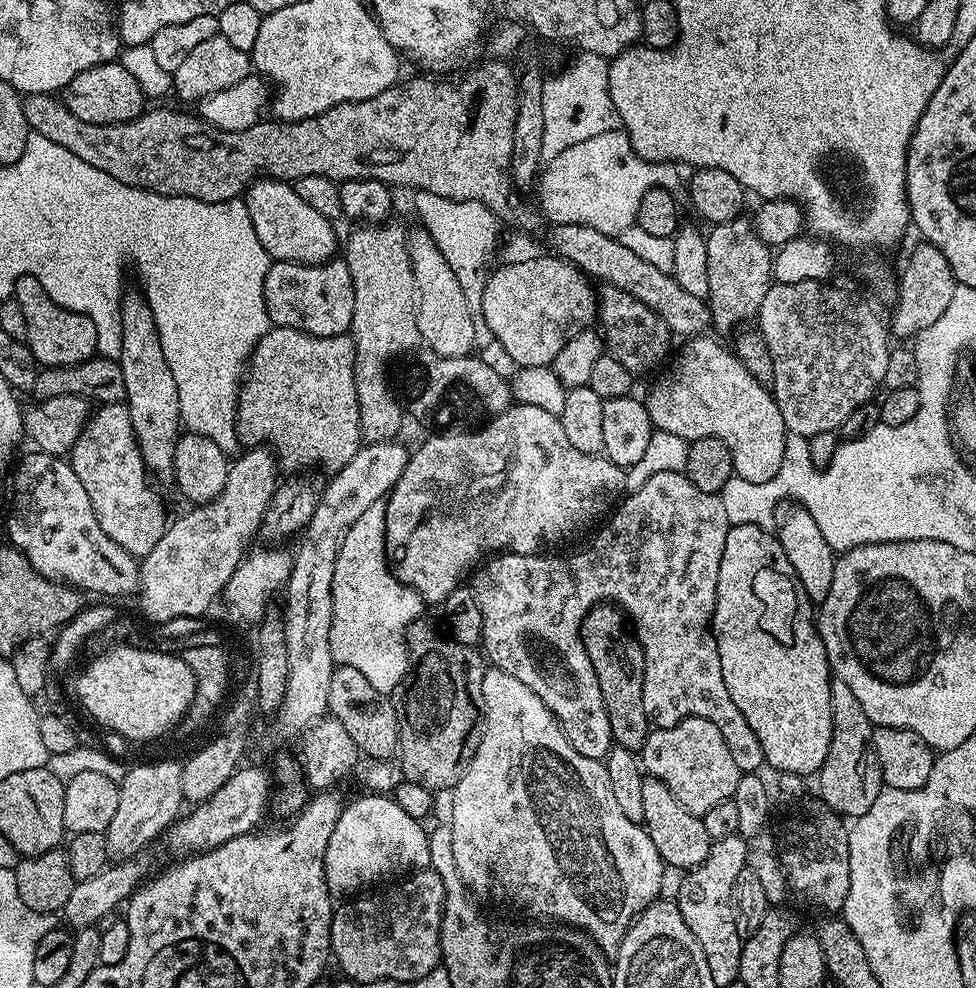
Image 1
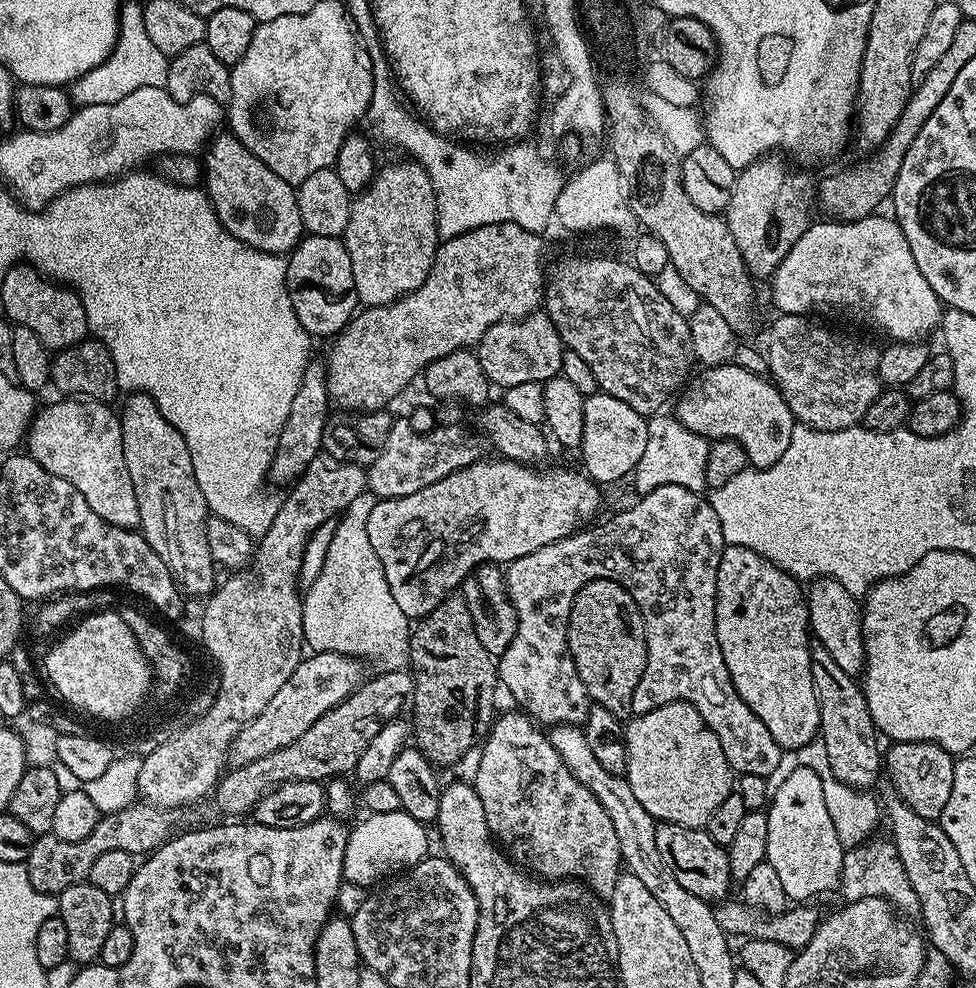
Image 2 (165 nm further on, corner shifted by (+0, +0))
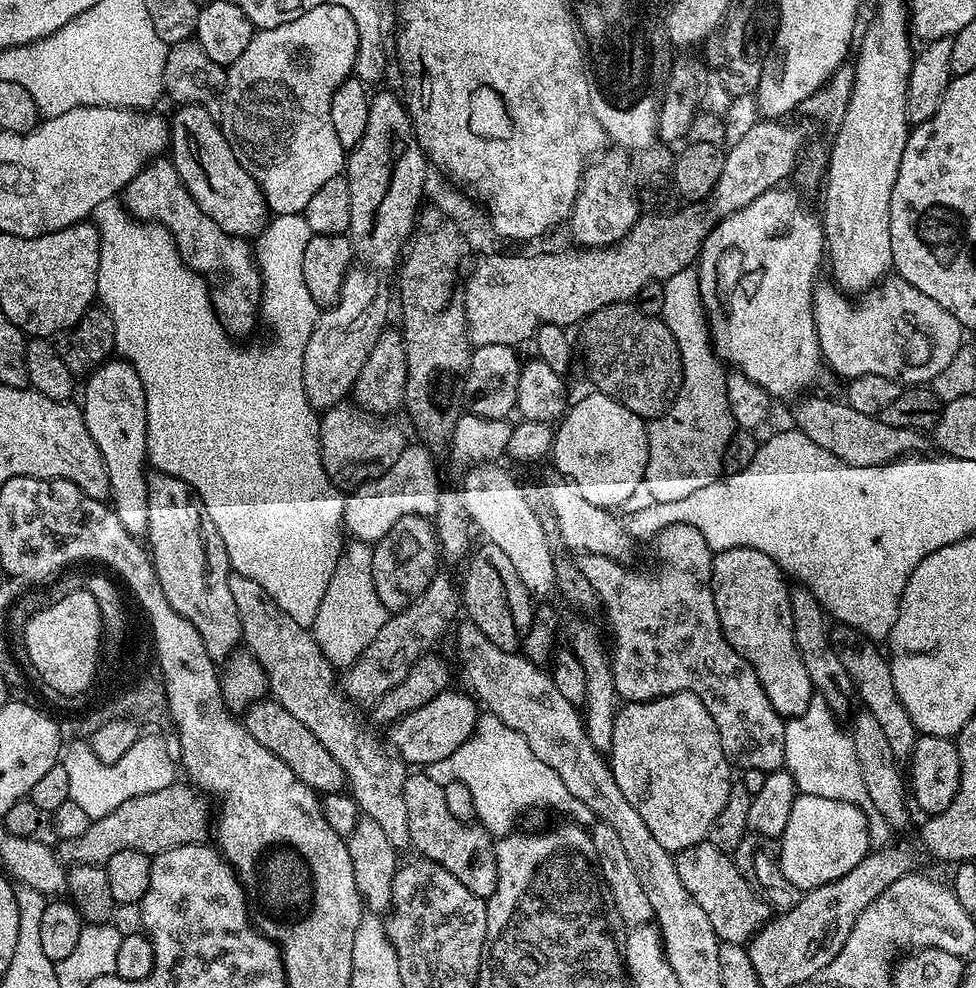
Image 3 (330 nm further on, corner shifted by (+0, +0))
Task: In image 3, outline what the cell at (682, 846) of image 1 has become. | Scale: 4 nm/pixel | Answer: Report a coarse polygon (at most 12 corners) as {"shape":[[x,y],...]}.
{"shape":[[705,842],[678,878],[717,940],[747,945],[770,919],[735,859]]}

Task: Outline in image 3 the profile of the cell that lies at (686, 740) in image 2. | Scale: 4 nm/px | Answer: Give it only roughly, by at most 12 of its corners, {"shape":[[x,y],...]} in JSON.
{"shape":[[689,692],[625,703],[610,767],[673,854],[734,783]]}

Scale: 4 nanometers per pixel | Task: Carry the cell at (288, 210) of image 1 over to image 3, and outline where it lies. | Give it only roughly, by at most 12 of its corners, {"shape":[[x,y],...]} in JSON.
{"shape":[[202,104],[170,116],[170,159],[231,236],[269,223],[258,182]]}

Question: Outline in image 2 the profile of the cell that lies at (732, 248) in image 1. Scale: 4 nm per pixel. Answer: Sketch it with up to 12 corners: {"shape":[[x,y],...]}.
{"shape":[[776,154],[739,169],[726,221],[770,278],[813,223],[817,181]]}

